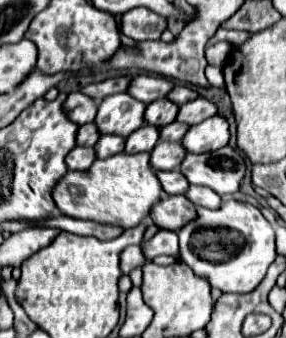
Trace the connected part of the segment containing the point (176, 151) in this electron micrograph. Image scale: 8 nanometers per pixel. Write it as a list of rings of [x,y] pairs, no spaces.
[[[157,142],[157,146],[151,150],[149,164],[155,170],[175,170],[183,158],[185,150],[179,142]]]

